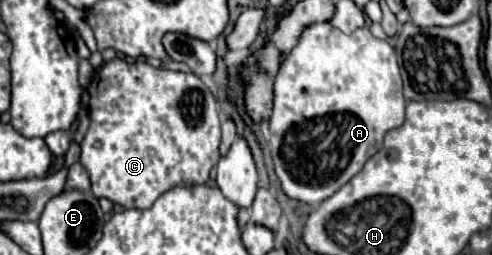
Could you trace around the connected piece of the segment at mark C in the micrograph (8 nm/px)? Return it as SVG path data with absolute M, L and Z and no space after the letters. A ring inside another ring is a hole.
M115 58L95 72L87 92L91 96L91 124L81 142L81 164L89 172L91 192L97 198L107 198L125 208L151 208L151 204L175 184L205 184L209 180L209 172L221 156L221 122L217 100L197 74L159 70L143 60L127 64ZM95 142L101 142L101 148L95 148Z

